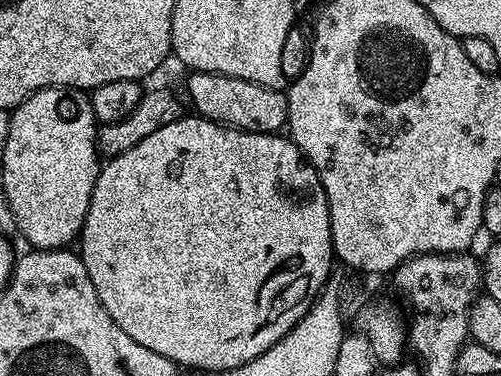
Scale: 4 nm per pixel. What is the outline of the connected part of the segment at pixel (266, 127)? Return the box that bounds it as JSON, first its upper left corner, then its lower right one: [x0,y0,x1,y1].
[184,72,289,134]

